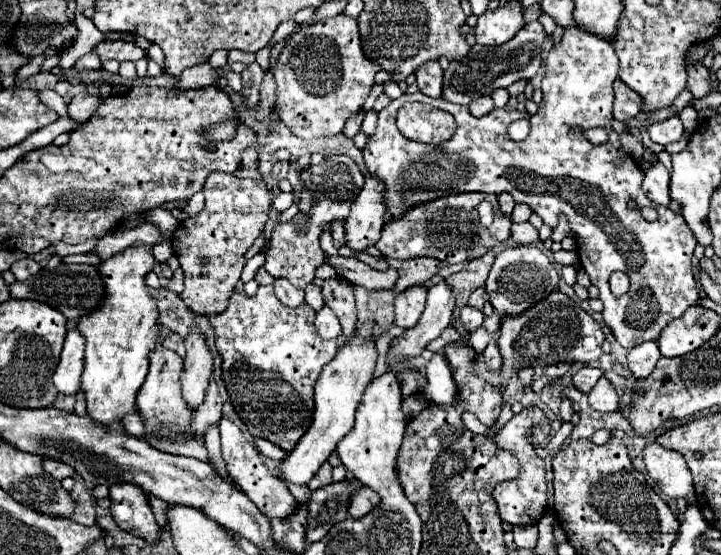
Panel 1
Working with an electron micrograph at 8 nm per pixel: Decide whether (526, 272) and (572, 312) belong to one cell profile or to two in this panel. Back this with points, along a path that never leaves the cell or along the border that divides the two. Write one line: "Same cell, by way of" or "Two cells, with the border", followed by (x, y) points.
Two cells, with the border (501, 316), (521, 314), (528, 307), (540, 302), (540, 299), (546, 298), (553, 290), (557, 289)

